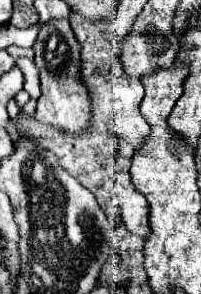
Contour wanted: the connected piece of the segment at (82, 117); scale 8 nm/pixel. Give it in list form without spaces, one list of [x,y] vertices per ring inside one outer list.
[[[61,19],[55,23],[47,23],[47,27],[41,27],[33,49],[43,91],[37,103],[35,119],[61,129],[63,133],[81,135],[91,121],[91,97],[81,79],[81,45],[69,27],[69,21]]]

